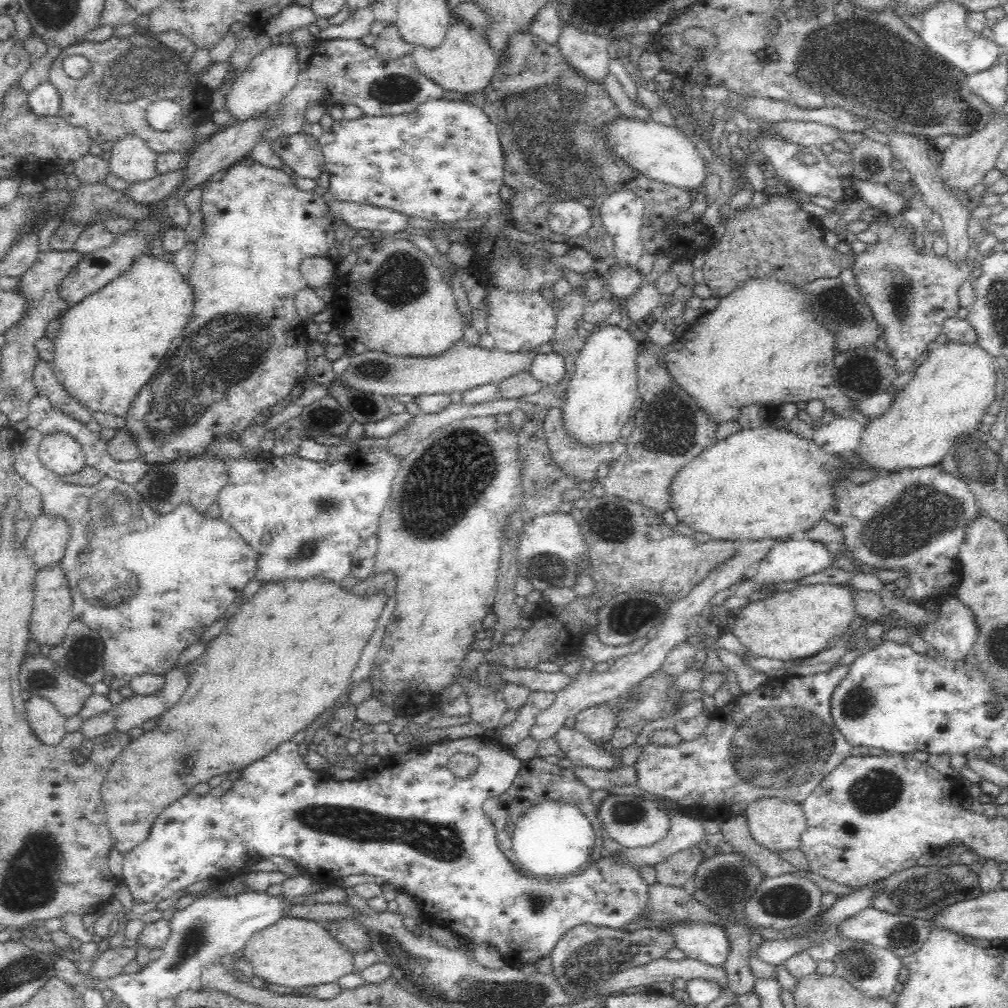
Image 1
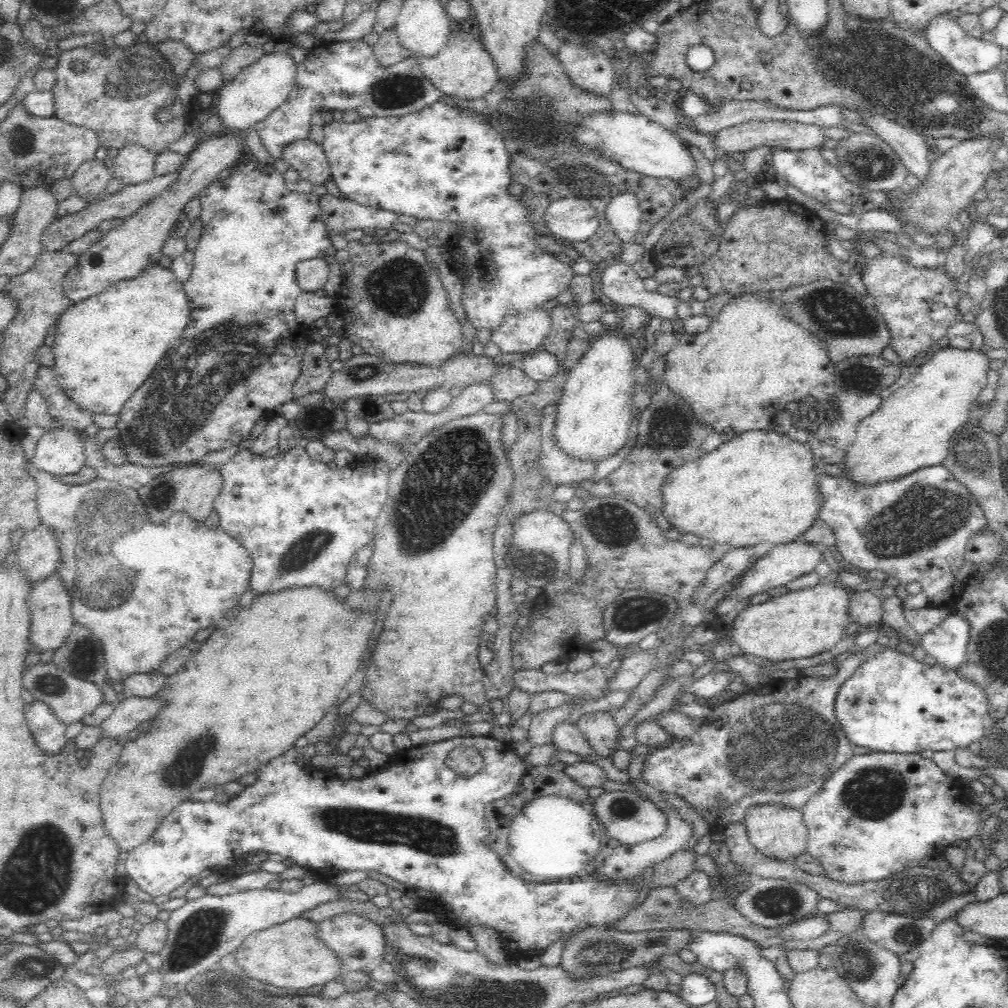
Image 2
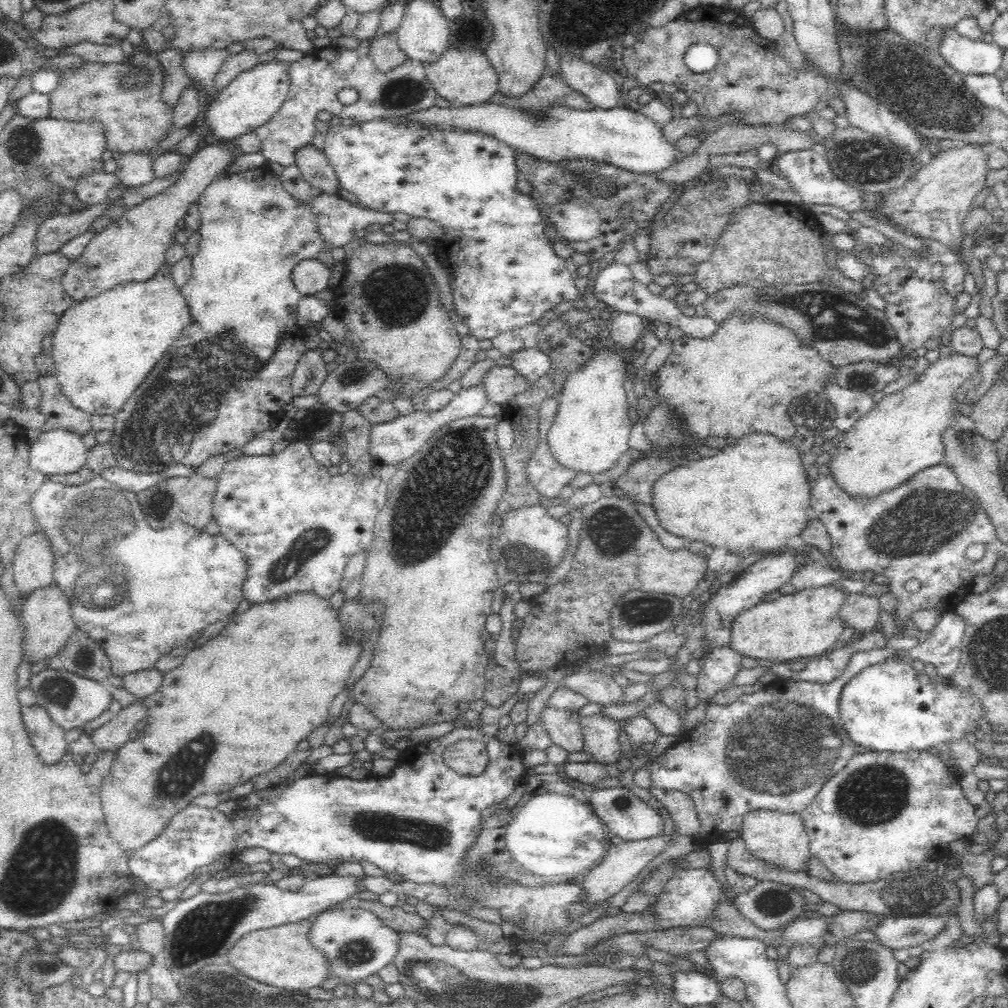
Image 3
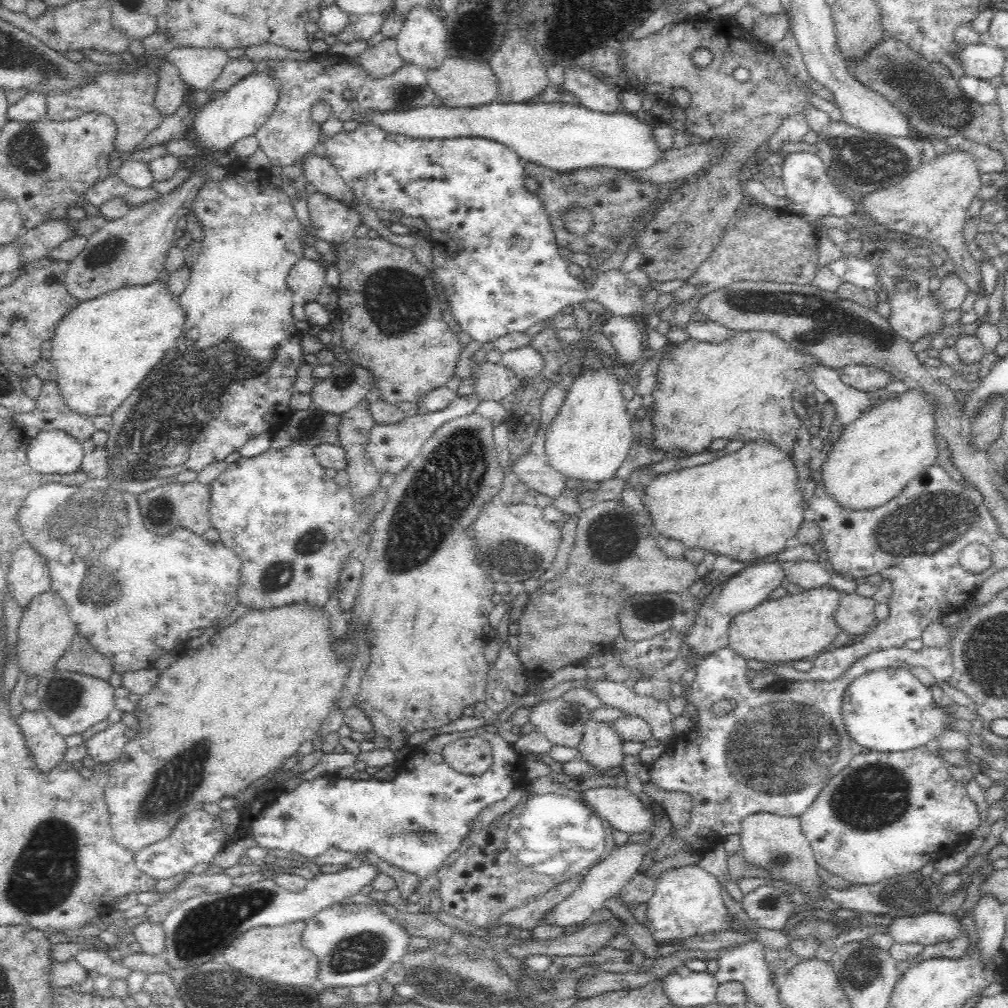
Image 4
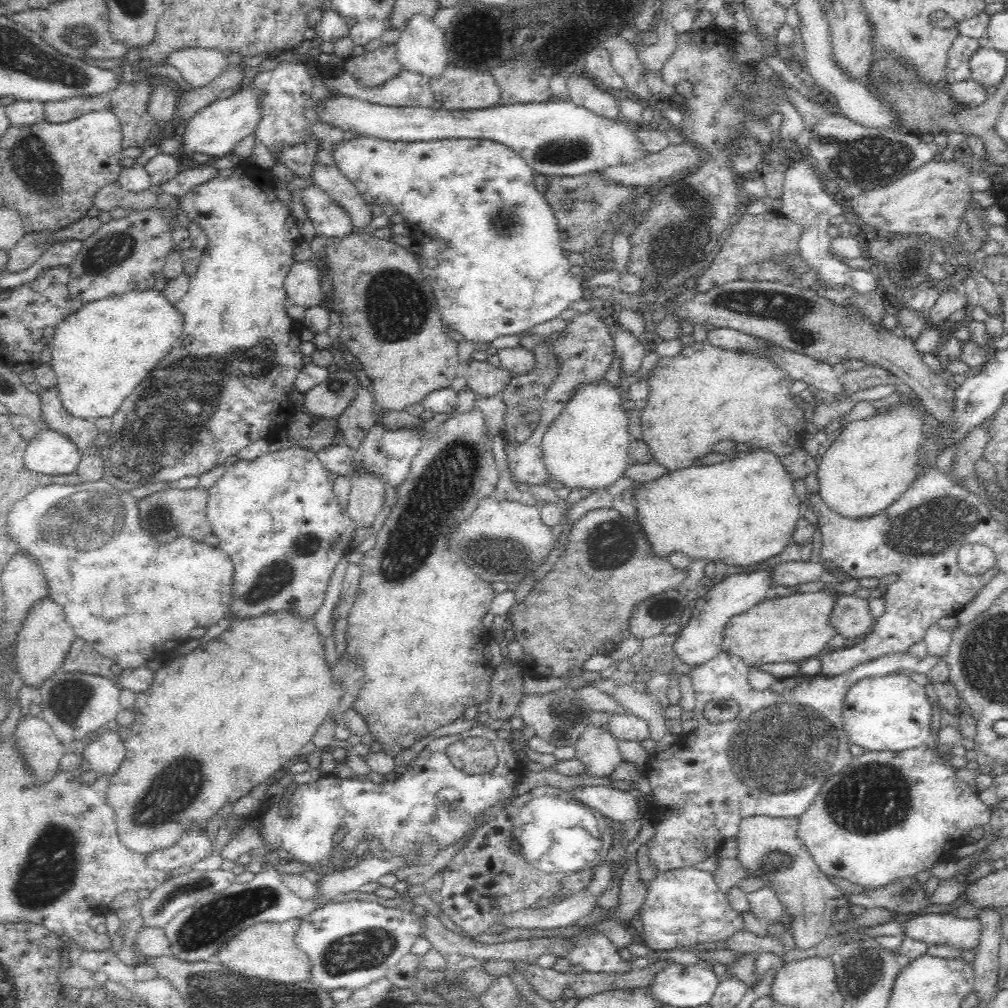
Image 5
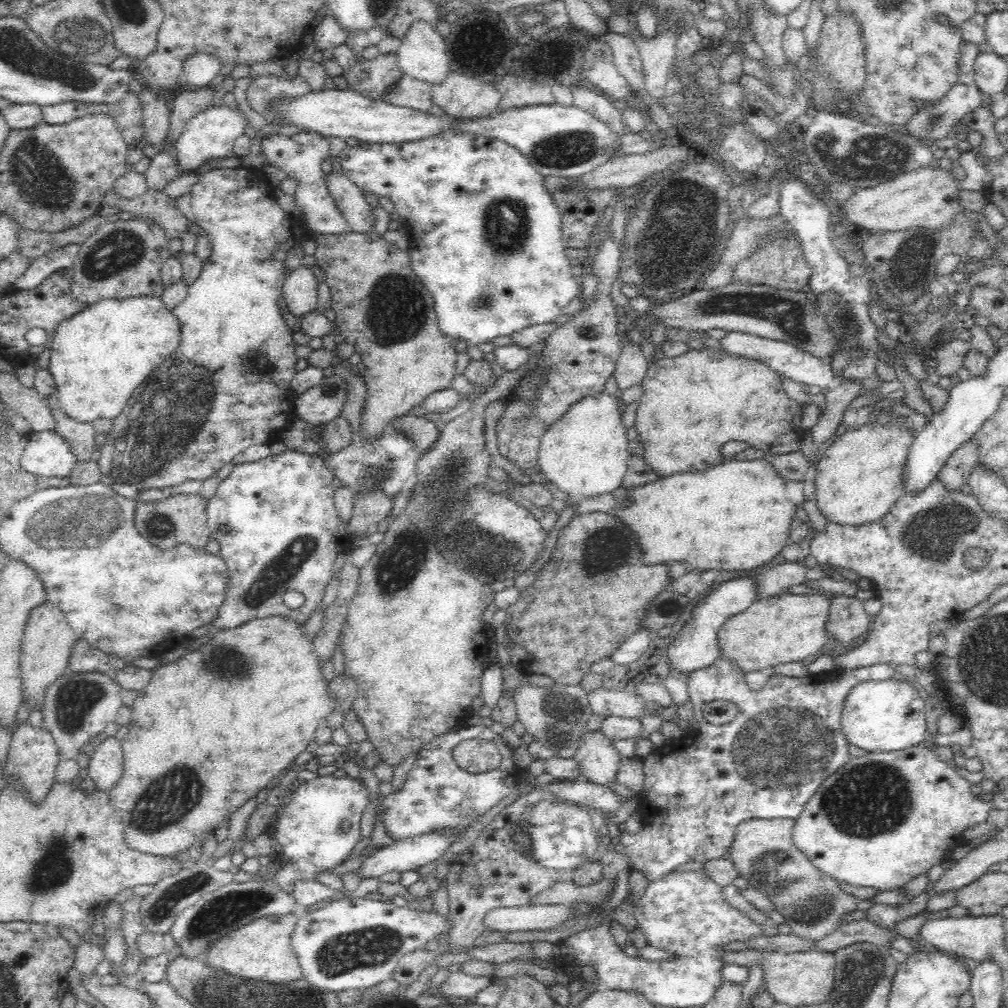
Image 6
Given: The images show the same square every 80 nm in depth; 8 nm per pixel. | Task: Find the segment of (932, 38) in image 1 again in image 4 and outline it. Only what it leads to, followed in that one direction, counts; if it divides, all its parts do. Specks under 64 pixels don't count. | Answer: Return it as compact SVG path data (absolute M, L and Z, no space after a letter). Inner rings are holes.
M989 42L984 45L968 46L960 55L966 75L991 82L1002 75L1006 56L1002 49L995 48Z

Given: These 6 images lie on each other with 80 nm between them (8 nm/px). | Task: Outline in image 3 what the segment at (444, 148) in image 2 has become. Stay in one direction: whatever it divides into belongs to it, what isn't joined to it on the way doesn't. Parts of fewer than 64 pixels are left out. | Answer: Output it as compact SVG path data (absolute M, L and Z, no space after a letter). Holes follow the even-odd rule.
M378 119L352 126L330 126L325 134L322 151L333 166L340 185L346 192L354 194L362 207L429 218L443 230L443 235L432 245L440 264L444 266L447 281L452 286L456 314L478 340L492 340L510 330L534 325L558 304L584 296L604 302L614 312L634 314L647 321L658 319L670 327L679 327L690 338L712 338L720 329L714 319L708 316L686 316L678 309L674 299L652 294L646 285L634 278L628 265L607 265L590 284L590 288L584 290L580 279L566 269L565 260L554 252L553 240L548 236L539 204L531 195L518 192L515 150L492 137L462 131L426 131Z

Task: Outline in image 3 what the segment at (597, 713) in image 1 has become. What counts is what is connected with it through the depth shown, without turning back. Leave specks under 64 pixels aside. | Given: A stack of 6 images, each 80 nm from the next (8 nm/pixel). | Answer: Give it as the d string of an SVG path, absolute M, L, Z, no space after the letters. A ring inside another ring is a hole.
M588 715L580 719L583 751L598 764L610 766L622 758L618 743L618 724L607 715Z

